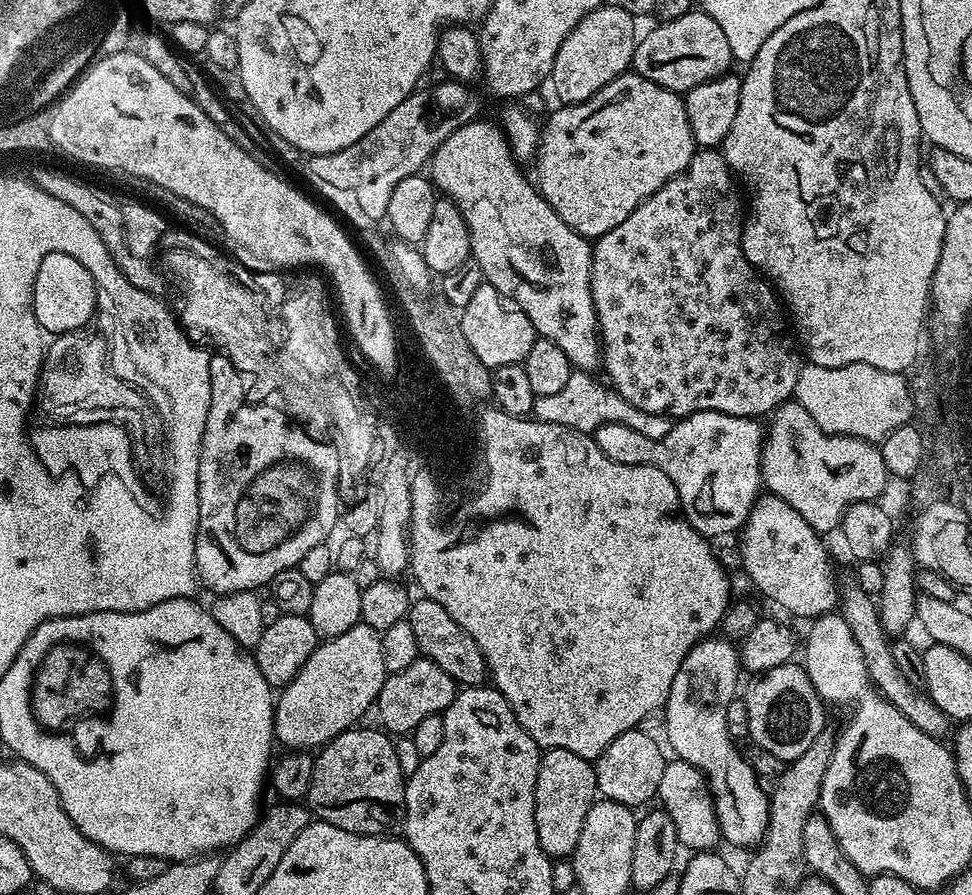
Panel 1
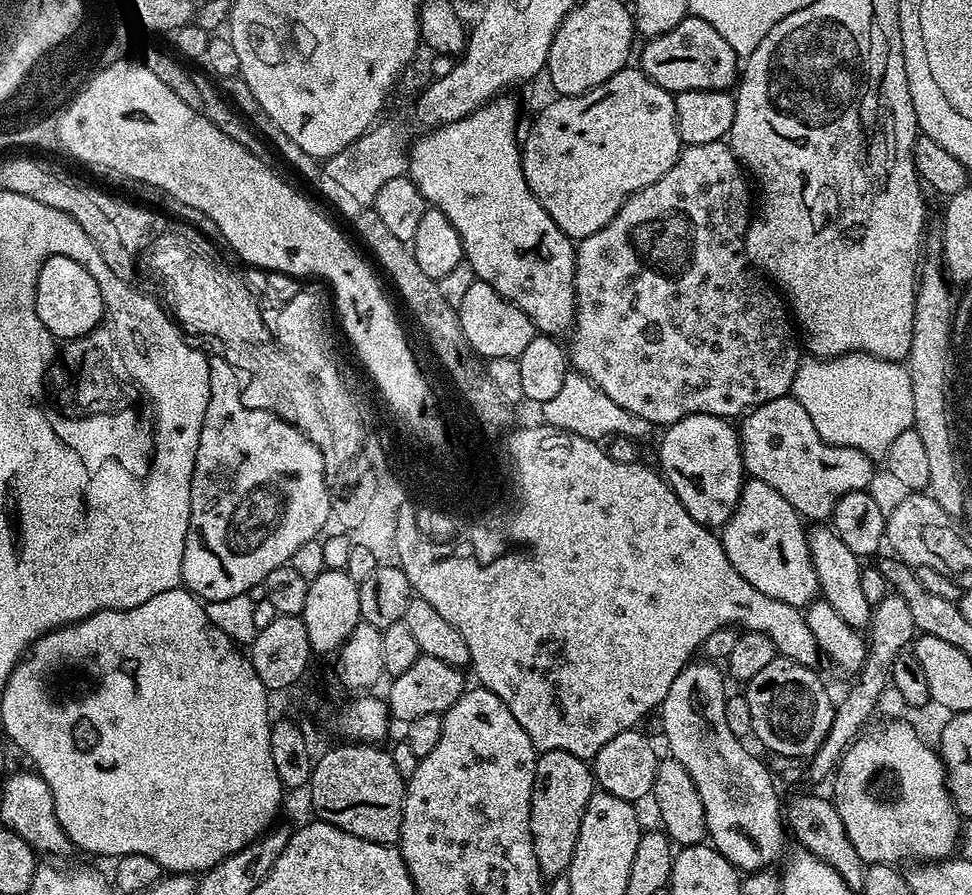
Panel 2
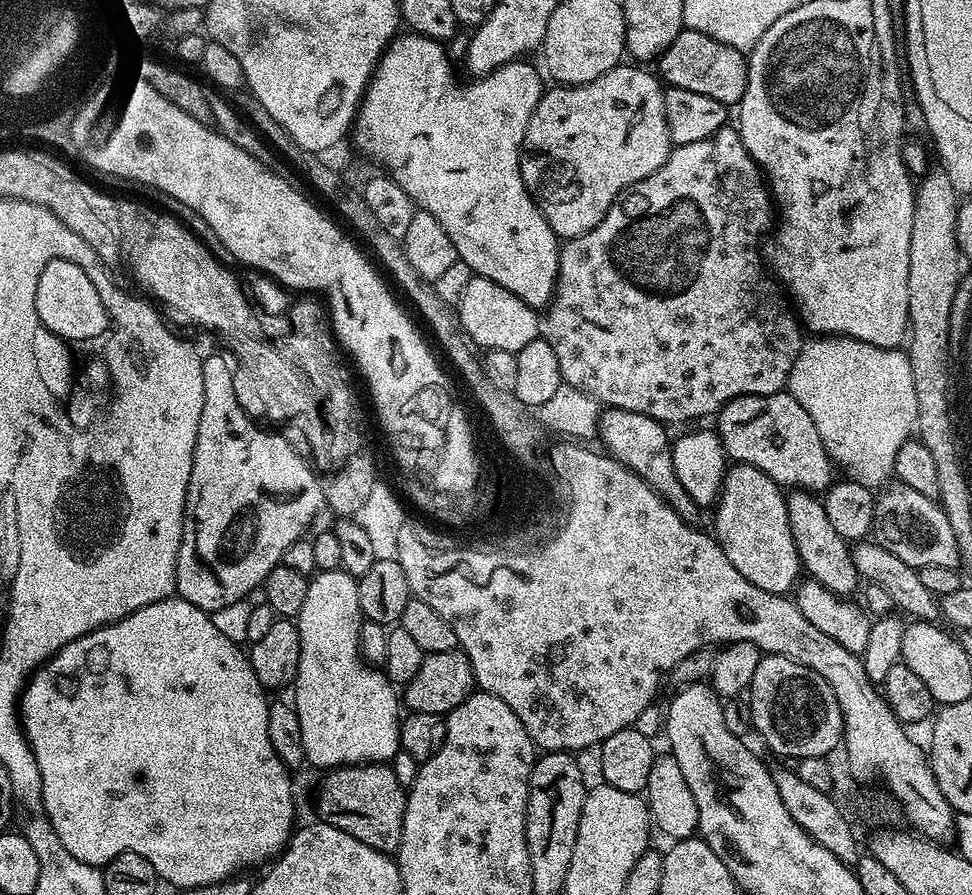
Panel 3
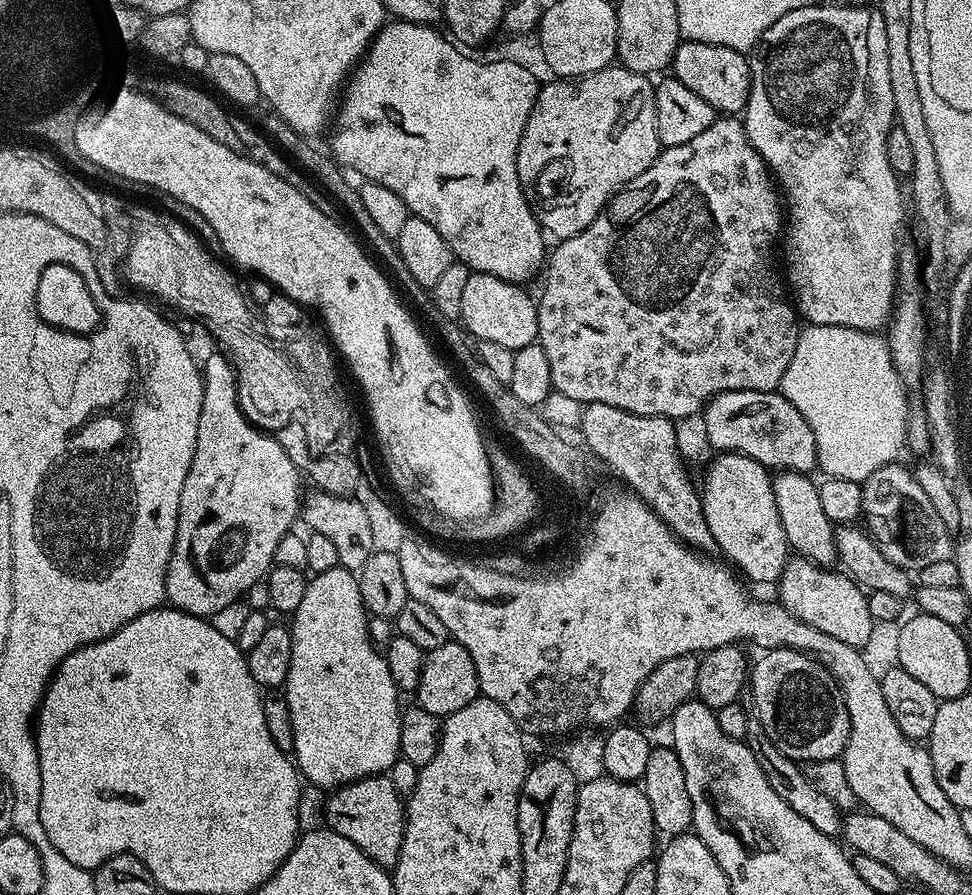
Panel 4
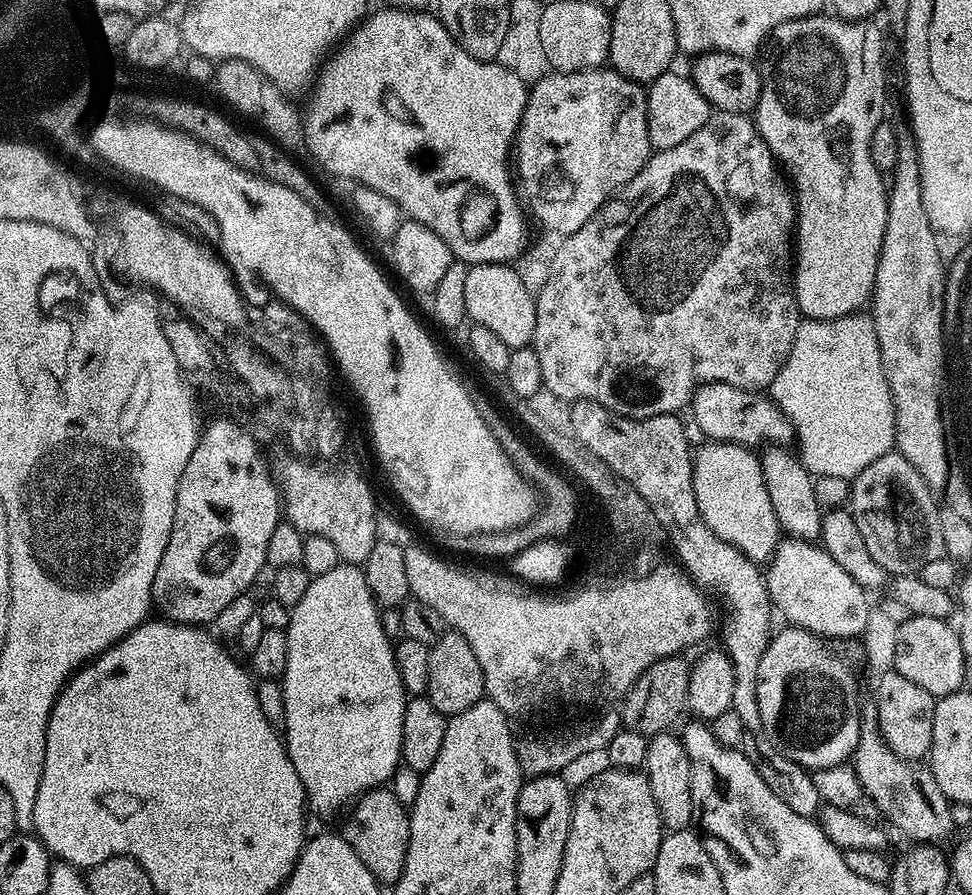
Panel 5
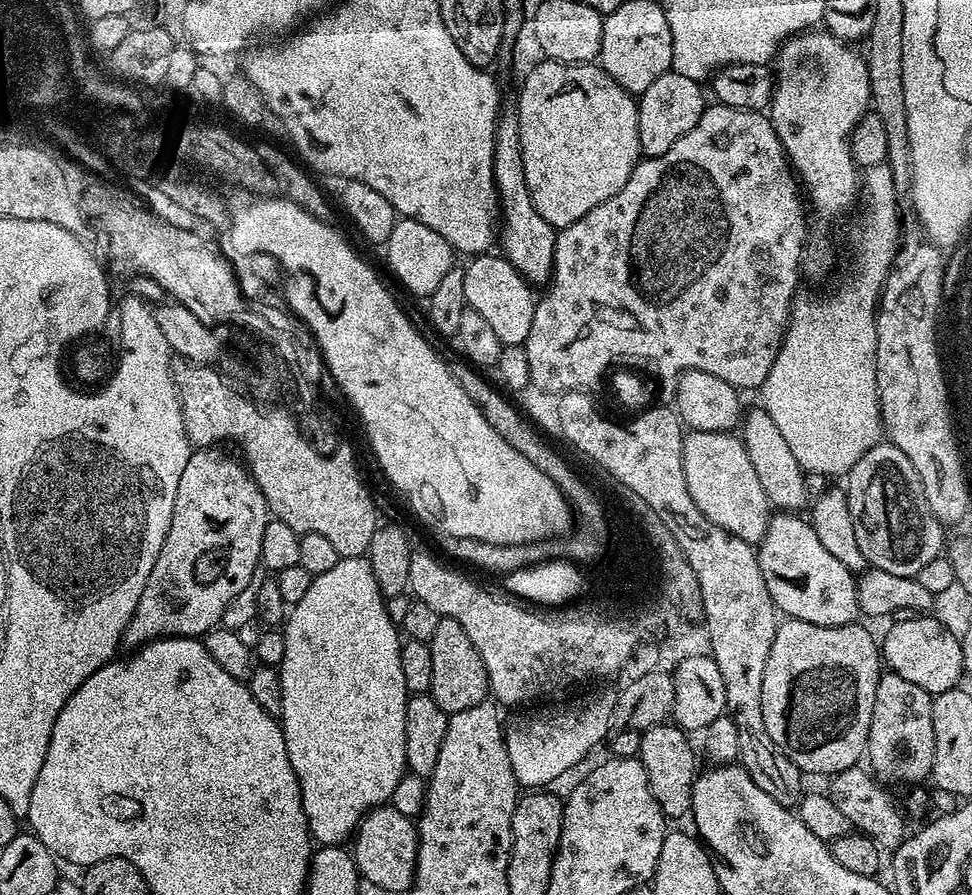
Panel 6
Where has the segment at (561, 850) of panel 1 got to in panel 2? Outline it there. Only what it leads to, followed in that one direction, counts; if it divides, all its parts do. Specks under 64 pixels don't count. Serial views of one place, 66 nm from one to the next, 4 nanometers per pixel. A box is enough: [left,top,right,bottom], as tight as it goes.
[530,750,594,878]

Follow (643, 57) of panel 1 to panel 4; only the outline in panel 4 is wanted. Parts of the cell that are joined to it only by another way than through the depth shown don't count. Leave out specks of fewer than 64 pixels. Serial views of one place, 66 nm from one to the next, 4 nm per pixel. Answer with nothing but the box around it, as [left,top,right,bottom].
[670,40,752,114]

